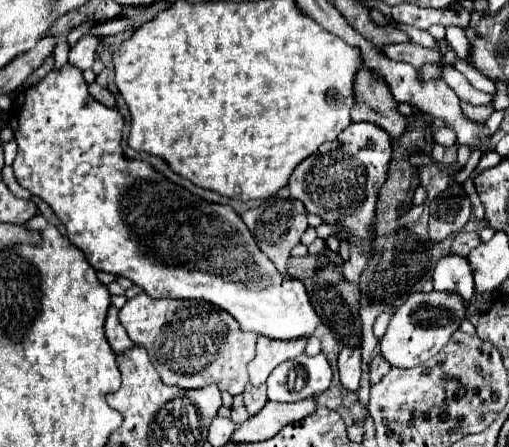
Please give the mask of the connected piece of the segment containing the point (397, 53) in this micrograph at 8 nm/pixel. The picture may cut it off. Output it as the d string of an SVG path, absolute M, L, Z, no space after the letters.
M402 43L402 45L386 45L382 47L382 53L392 61L408 63L416 69L420 69L424 63L438 63L442 53L438 49L424 49L416 43Z

